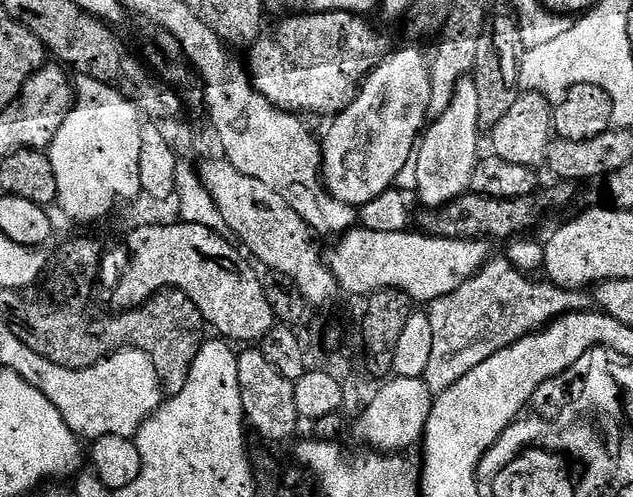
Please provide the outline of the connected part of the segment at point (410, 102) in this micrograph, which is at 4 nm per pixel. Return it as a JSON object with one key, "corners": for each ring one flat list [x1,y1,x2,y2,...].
{"corners":[[406,47,403,51,387,54,385,60,378,64,366,76,356,98,333,116,330,132,326,139,321,140,322,145,322,173,326,190,332,198,340,203,361,209,366,203,391,190,398,179,398,174,411,162,416,148,420,143,420,136,426,131,428,125,429,98,432,89,429,85,428,65,421,50]]}

